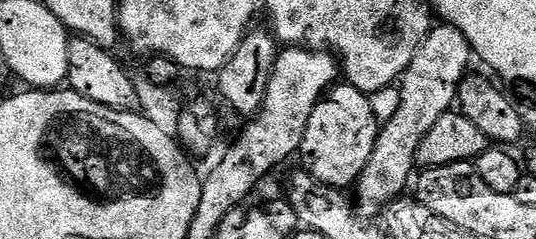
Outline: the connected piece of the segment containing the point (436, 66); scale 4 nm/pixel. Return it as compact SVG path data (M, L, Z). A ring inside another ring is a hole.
M448 24L434 25L429 35L417 45L415 56L411 56L411 64L399 79L399 108L395 116L391 116L391 120L378 129L375 152L371 152L367 168L363 168L355 183L355 206L366 219L376 219L376 214L378 217L389 203L406 193L405 185L408 182L410 185L414 177L423 136L431 132L431 124L435 124L439 116L454 109L457 89L470 69L469 61L474 61L474 58L467 36L463 36L459 28Z

